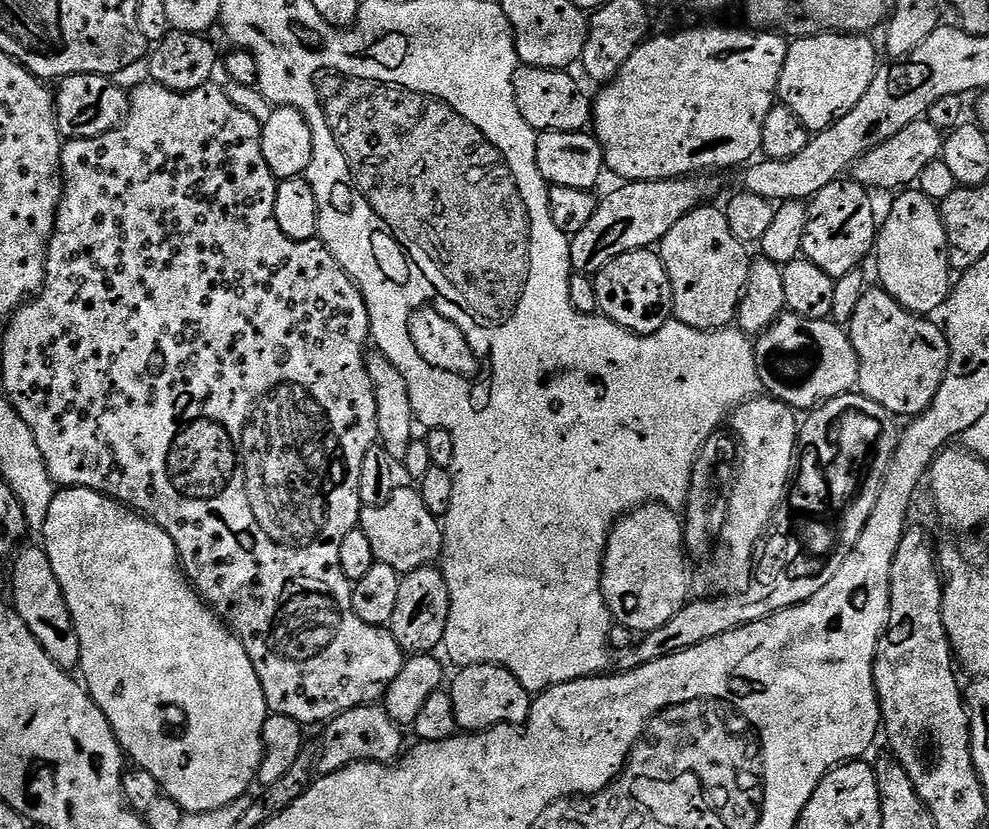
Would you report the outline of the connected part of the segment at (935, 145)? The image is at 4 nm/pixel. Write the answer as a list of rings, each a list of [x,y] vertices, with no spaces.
[[[927,118],[910,122],[894,138],[886,138],[882,146],[866,153],[854,165],[854,179],[856,183],[863,184],[869,190],[887,189],[904,190],[919,181],[922,170],[930,166],[930,162],[941,159],[944,151],[945,133],[936,128]]]

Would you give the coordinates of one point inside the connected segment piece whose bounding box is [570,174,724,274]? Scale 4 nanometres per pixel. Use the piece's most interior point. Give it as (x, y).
(636, 218)

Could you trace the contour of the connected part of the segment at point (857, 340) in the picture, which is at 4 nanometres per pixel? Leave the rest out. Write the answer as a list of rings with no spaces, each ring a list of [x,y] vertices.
[[[868,286],[858,301],[858,310],[854,310],[854,318],[846,325],[860,363],[859,391],[878,402],[893,418],[921,416],[934,402],[942,378],[946,378],[948,340],[943,327],[932,320],[907,312],[883,288]]]

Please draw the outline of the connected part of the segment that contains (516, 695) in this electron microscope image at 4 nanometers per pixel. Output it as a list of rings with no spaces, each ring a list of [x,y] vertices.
[[[471,664],[460,668],[457,673],[450,680],[457,729],[471,734],[497,728],[500,724],[523,726],[528,721],[533,697],[522,686],[522,682],[510,674],[510,670],[497,664]]]

